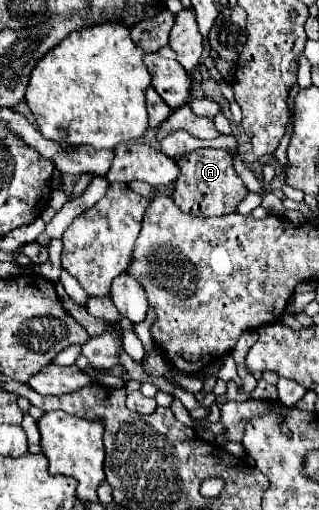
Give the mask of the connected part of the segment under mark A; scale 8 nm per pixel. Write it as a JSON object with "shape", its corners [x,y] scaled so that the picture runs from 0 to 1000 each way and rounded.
{"shape":[[[621,290],[558,310],[564,349],[545,361],[545,400],[602,424],[702,424],[727,420],[740,400],[777,380],[771,361],[727,325],[727,310],[702,290]]]}

